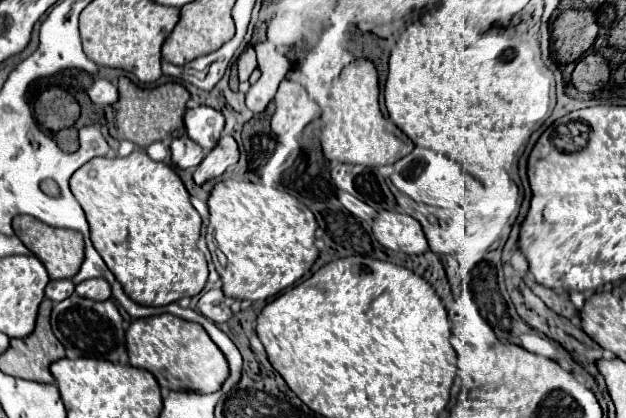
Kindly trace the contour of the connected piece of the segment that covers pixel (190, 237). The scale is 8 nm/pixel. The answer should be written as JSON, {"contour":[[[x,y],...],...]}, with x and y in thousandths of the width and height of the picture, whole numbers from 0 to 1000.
{"contour":[[[217,359],[201,378],[147,378],[115,416],[112,455],[137,507],[150,593],[214,722],[227,732],[265,732],[323,699],[332,665],[329,617],[316,593],[323,522],[304,488],[304,464],[291,431],[268,392],[246,388],[230,359]]]}

